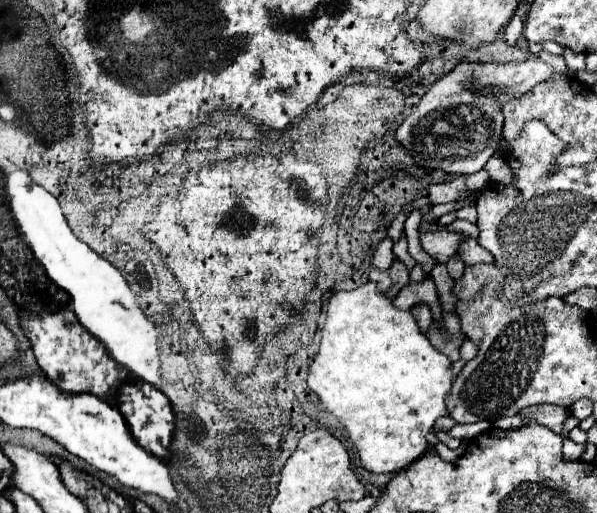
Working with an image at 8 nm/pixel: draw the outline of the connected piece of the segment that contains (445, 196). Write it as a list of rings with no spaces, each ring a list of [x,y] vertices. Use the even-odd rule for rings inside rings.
[[[456,175],[452,181],[438,183],[438,185],[430,185],[428,187],[428,201],[430,201],[430,205],[456,201],[462,195],[462,191],[466,189],[464,179],[466,179],[464,175]]]

